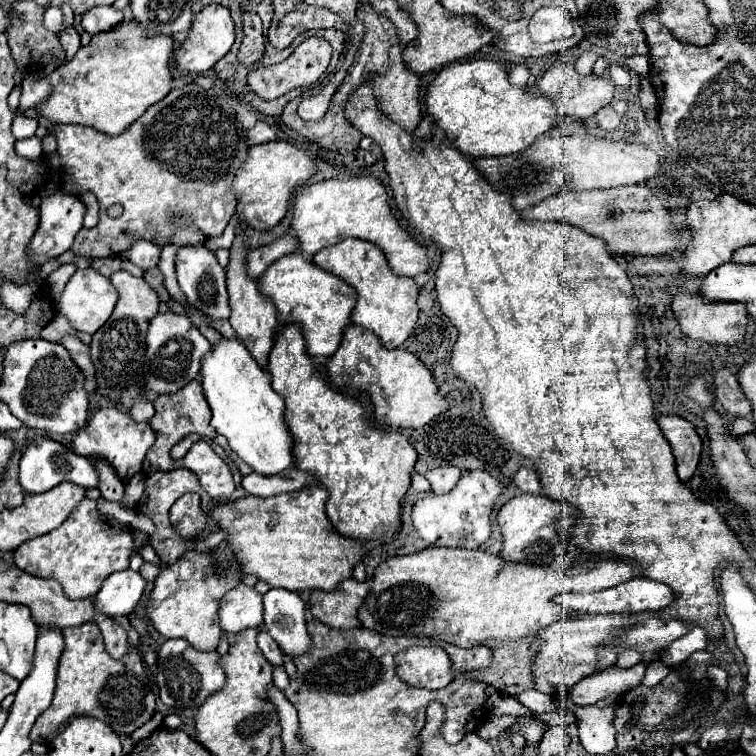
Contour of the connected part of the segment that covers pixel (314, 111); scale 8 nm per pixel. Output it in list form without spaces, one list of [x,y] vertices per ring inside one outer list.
[[[329,83],[329,97],[327,95],[317,95],[317,97],[301,101],[299,117],[305,119],[305,121],[319,121],[319,119],[323,119],[323,115],[329,109],[329,103],[331,103],[331,97],[333,97],[335,89],[337,89],[335,83]]]

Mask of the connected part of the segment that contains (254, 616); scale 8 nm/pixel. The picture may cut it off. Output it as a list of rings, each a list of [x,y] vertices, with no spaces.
[[[237,585],[221,601],[219,609],[221,627],[227,633],[239,633],[241,629],[259,627],[263,623],[263,595],[255,587]]]

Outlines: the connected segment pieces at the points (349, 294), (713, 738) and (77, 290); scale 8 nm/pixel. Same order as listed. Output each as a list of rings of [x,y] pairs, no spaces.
[[[295,251],[275,261],[265,271],[265,275],[259,277],[259,283],[277,307],[277,317],[281,323],[303,325],[309,355],[331,357],[335,349],[339,349],[345,327],[351,325],[351,309],[357,303],[357,291],[351,285],[347,285],[337,275],[323,271],[319,265],[307,261],[301,251]]]
[[[713,725],[713,727],[705,729],[705,733],[699,739],[699,745],[705,749],[709,743],[721,745],[723,741],[727,741],[727,727],[725,725]]]
[[[89,267],[89,269],[77,269],[73,273],[73,277],[65,285],[65,291],[57,303],[57,309],[71,321],[71,325],[75,329],[93,335],[111,317],[117,301],[119,301],[119,293],[111,285],[111,281],[107,277],[103,277],[99,271]]]

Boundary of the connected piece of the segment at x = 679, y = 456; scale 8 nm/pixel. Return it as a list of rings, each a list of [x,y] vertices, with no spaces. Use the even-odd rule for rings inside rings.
[[[663,415],[657,419],[657,423],[673,449],[679,479],[691,479],[701,455],[701,439],[695,427],[677,415]]]

